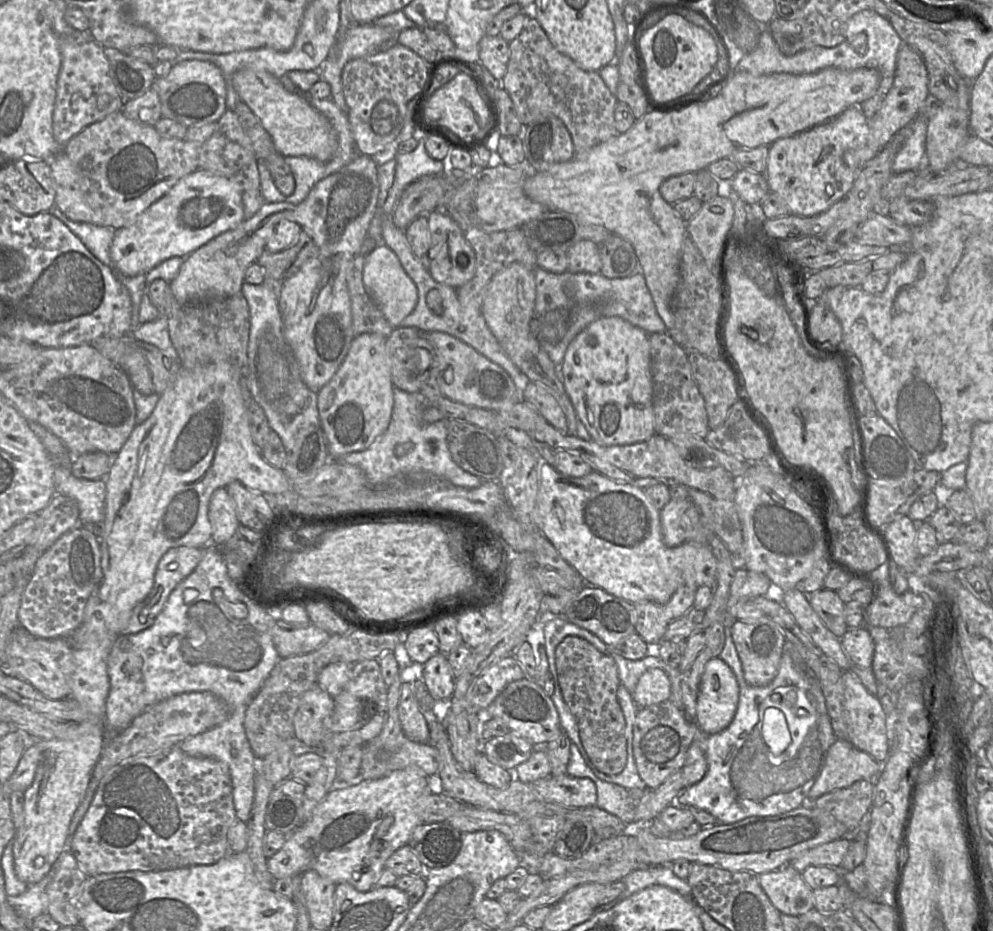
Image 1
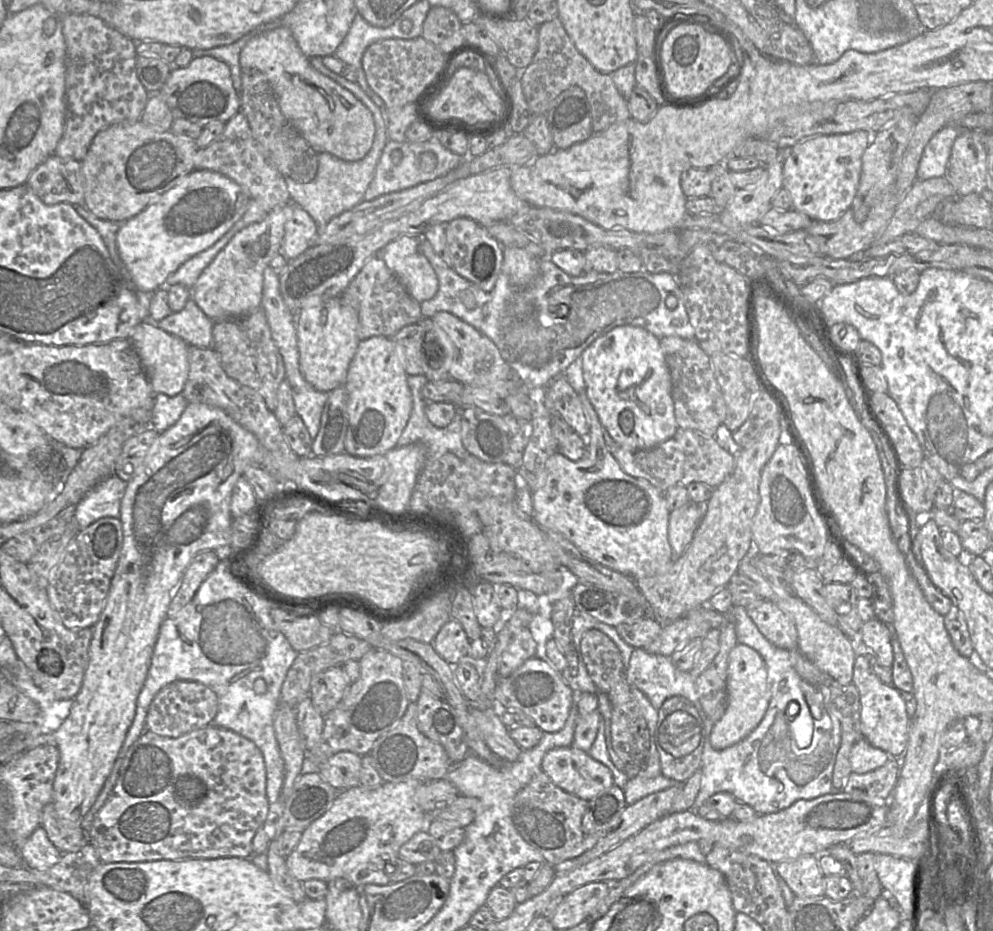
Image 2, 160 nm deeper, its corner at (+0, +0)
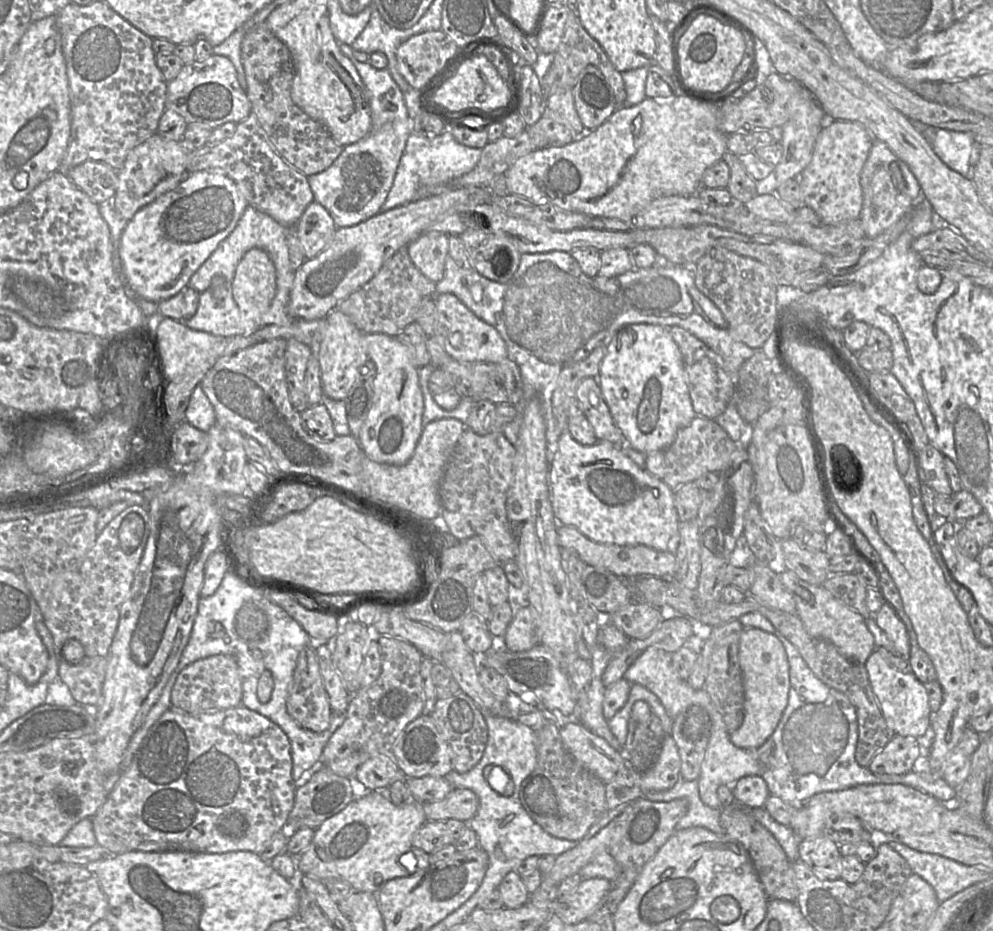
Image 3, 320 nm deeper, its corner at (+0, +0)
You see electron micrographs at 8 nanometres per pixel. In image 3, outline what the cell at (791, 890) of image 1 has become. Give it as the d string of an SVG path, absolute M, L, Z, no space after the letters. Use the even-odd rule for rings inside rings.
M827 835L803 839L798 846L798 859L805 862L823 880L840 878L842 858L839 845Z

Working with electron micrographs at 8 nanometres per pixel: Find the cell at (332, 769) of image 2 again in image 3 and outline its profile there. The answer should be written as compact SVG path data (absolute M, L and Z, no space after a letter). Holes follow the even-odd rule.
M390 754L371 757L356 771L354 779L370 790L386 789L397 780L405 780L405 775L400 770Z

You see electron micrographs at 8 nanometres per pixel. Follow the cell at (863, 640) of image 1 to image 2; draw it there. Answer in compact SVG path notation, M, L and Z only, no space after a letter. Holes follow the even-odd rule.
M876 618L864 622L860 629L863 643L876 655L877 664L891 667L893 664L893 647L888 627Z

